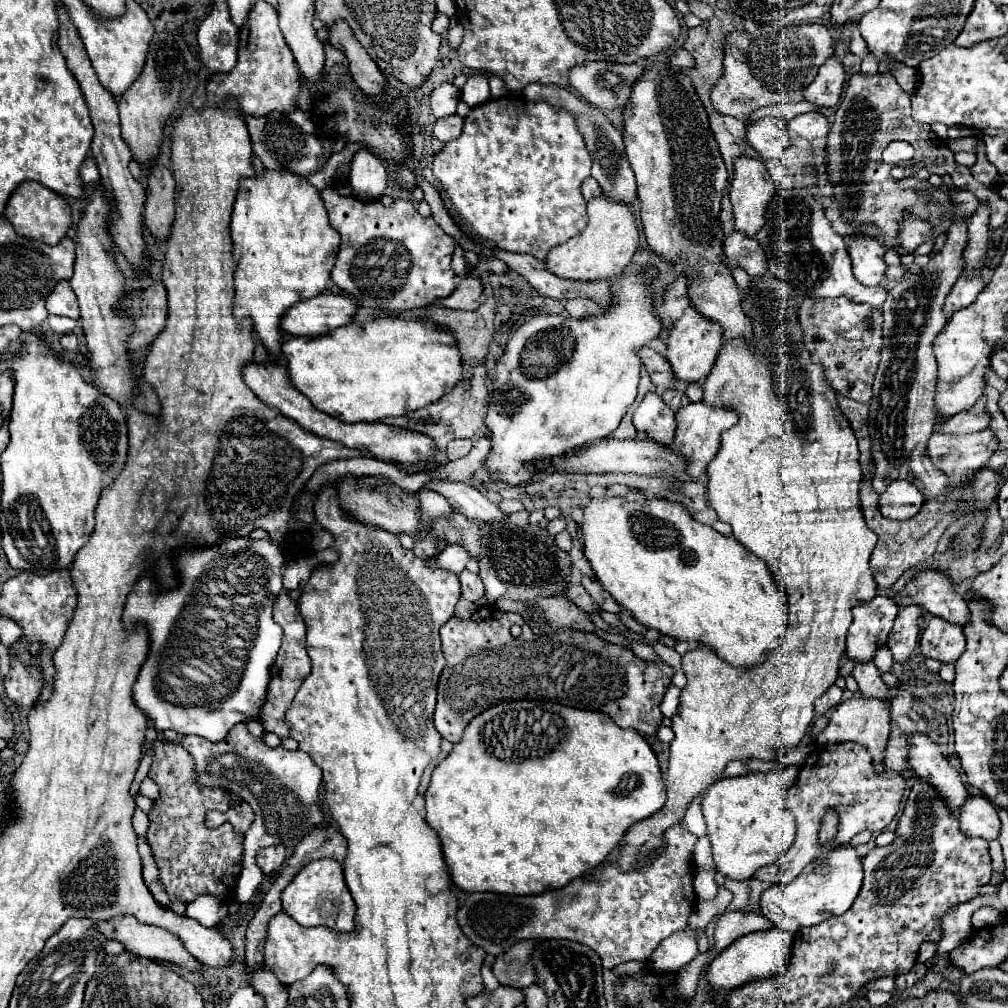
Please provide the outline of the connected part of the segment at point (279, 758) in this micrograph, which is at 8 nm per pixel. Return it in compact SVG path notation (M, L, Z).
M237 724L225 742L209 742L197 736L185 736L183 748L195 760L195 780L201 786L223 788L231 794L241 796L253 810L257 810L255 826L251 826L245 834L245 856L243 870L239 876L239 884L235 888L235 900L245 904L251 900L259 882L263 880L263 872L255 862L259 850L287 842L305 832L305 828L317 826L323 822L323 812L319 808L319 782L321 770L313 764L313 760L301 752L289 752L285 748L269 748L261 738L255 738L247 724Z

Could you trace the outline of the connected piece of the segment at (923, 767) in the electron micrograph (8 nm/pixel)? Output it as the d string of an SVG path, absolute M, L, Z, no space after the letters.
M921 732L907 736L907 764L919 778L925 778L939 790L953 812L961 808L967 798L967 790L959 778L959 772L941 754L941 746L933 738Z

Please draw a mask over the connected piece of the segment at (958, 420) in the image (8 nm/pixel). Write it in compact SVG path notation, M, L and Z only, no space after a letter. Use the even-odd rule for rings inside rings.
M961 412L961 414L955 414L953 418L949 418L949 422L937 422L935 430L941 432L941 434L961 436L961 434L981 432L987 426L989 426L989 414L987 412L979 412L979 414Z

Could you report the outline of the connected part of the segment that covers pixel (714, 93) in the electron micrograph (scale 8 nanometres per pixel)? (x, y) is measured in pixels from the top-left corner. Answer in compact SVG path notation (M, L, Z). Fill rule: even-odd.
M773 22L773 24L763 24L753 34L731 32L725 38L725 62L723 62L725 72L723 78L711 90L711 102L721 114L739 118L741 122L747 122L749 116L763 106L773 106L779 102L803 102L805 86L813 82L819 66L825 62L825 58L829 58L829 54L833 54L833 38L823 24L785 26L785 22Z

